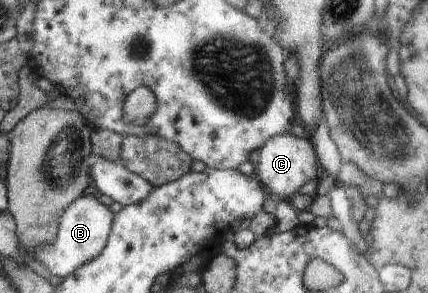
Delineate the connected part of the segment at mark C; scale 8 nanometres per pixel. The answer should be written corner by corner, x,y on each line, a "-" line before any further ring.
283,134
270,140
262,150
259,150
259,159
257,162
257,176
261,182
269,188
275,199
289,202
291,196
305,186
309,180
315,179
317,172
316,152
313,152
313,145
310,137
297,138
292,134

